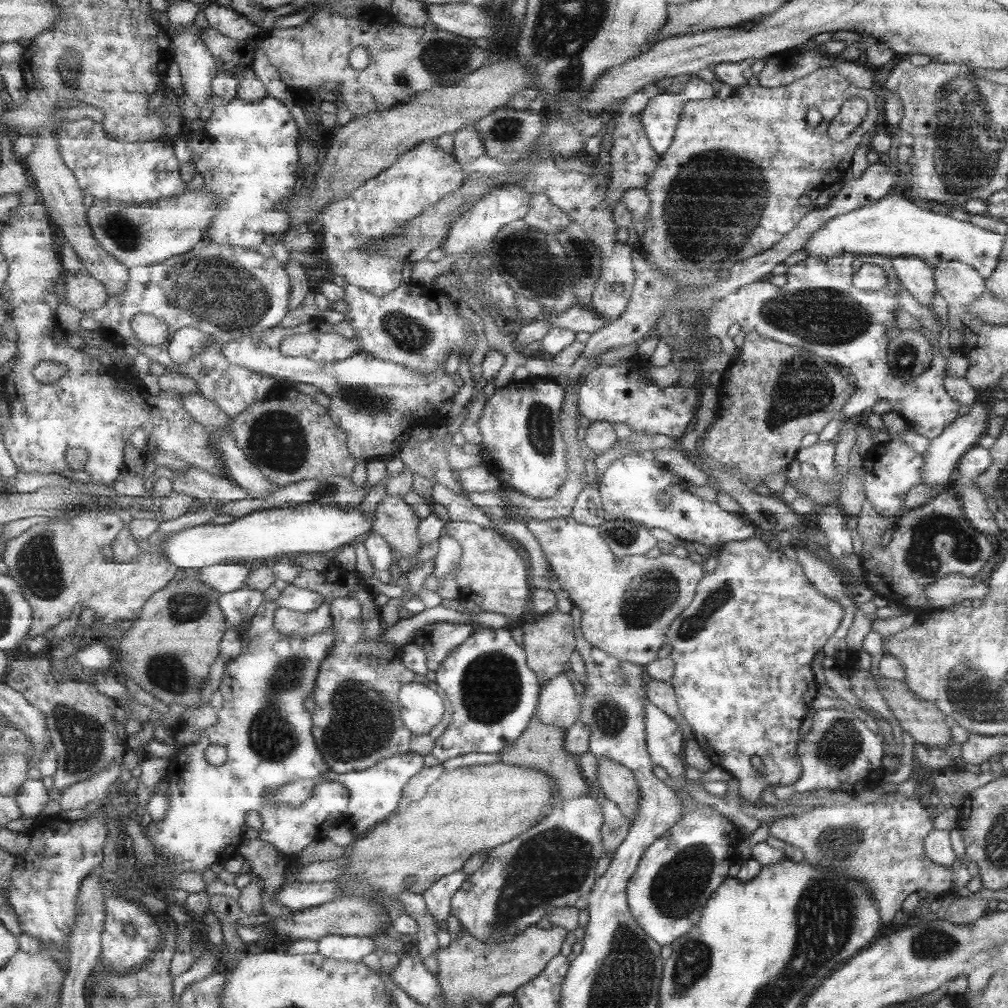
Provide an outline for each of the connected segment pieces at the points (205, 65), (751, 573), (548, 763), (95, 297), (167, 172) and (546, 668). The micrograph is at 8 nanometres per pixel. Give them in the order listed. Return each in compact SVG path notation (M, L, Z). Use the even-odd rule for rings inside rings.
M193 24L189 29L170 32L170 35L172 37L174 62L178 64L180 70L186 100L203 108L203 106L211 106L212 84L219 72L216 57L213 56L212 52L209 52L208 45L200 38L201 31L201 28Z
M754 535L745 540L725 543L714 554L717 555L718 565L712 573L706 574L700 580L696 598L668 628L668 639L665 640L665 644L671 645L670 655L675 661L674 677L671 683L676 688L677 702L680 705L681 712L684 713L684 717L695 733L695 739L697 739L705 754L713 761L714 766L722 767L731 774L732 778L737 779L738 796L742 802L756 804L760 800L761 790L766 786L787 786L799 778L800 762L795 756L797 738L799 738L797 730L806 712L810 709L810 703L818 689L813 671L811 671L811 661L813 656L825 645L829 636L837 630L844 612L837 601L819 594L809 584L798 562L787 559L778 550L770 550L768 543L762 542ZM751 756L757 756L761 760L761 770L758 773L753 771L753 767L751 767Z
M536 712L524 734L515 743L511 743L500 752L500 761L505 764L536 768L546 772L556 784L558 790L558 798L556 799L558 802L588 794L590 783L583 777L579 759L566 747L566 729L553 723L544 723L536 717Z
M85 271L78 274L67 274L65 286L66 301L71 306L85 312L103 308L110 299L108 288Z
M82 118L81 120L65 120L58 124L58 141L63 160L67 167L76 172L80 187L90 194L94 201L115 201L122 204L149 205L181 196L187 192L187 183L181 178L181 162L175 156L175 148L163 141L121 141L108 135L104 124Z
M553 610L537 621L523 621L521 628L524 633L522 645L528 657L528 665L536 672L543 687L564 672L565 666L569 664L572 654L576 651L578 636L575 631L574 618L571 612L563 613Z

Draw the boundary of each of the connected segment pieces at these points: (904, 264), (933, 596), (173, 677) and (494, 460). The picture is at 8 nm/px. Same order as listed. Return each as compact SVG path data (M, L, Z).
M903 255L890 258L891 266L895 270L898 284L901 284L909 296L912 296L919 304L931 308L931 298L934 294L933 266L927 266L920 258Z
M948 574L926 584L923 594L928 602L927 606L942 609L960 604L961 600L983 600L987 591L986 581L977 582L961 574Z
M180 569L167 588L156 592L141 611L140 618L126 625L124 635L119 639L115 674L124 672L141 689L164 704L179 704L186 707L200 703L201 695L213 664L220 658L220 648L228 630L228 623L220 607L222 595L212 586L200 580L198 569Z
M539 380L537 384L514 382L507 387L496 389L486 401L486 406L478 426L483 436L481 455L487 468L498 475L499 479L510 489L526 496L547 499L557 495L571 475L568 456L568 436L564 433L562 422L565 400L568 398L566 388L554 380Z

